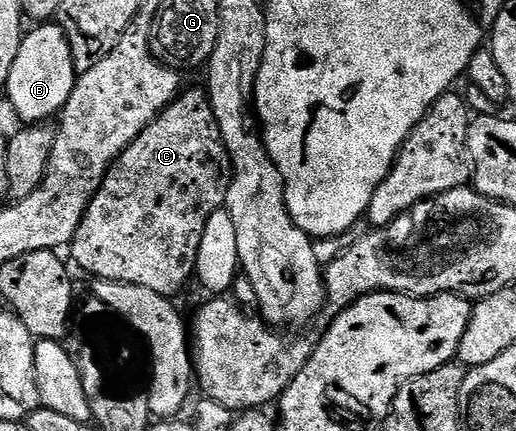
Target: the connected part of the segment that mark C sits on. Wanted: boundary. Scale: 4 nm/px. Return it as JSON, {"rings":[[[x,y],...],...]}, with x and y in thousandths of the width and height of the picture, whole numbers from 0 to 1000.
{"rings":[[[390,202],[364,204],[347,211],[341,230],[233,355],[205,397],[198,434],[182,452],[182,466],[132,575],[145,608],[163,629],[176,631],[176,643],[279,664],[287,673],[302,673],[302,682],[337,691],[382,633],[395,524],[403,524],[403,506],[411,506],[411,497],[432,490],[450,401],[446,350],[430,327],[405,220]]]}

